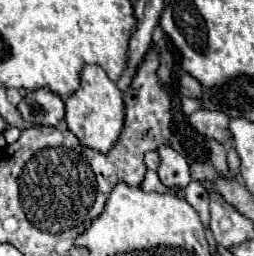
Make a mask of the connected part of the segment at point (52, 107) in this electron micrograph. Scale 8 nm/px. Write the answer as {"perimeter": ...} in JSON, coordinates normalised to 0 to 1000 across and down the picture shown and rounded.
{"perimeter":[[[185,340],[114,355],[67,410],[67,434],[130,488],[224,488],[256,457],[256,410],[240,379]]]}

